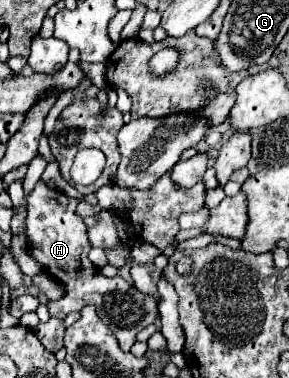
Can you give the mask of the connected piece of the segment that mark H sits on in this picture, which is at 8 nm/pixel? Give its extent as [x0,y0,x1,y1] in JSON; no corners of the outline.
[27,180,156,350]

